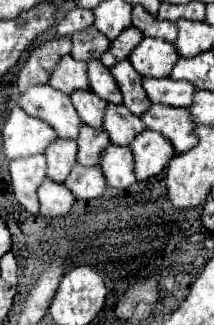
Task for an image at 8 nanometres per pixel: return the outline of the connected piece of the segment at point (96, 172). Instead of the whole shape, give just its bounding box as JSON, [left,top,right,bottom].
[65,164,107,200]

